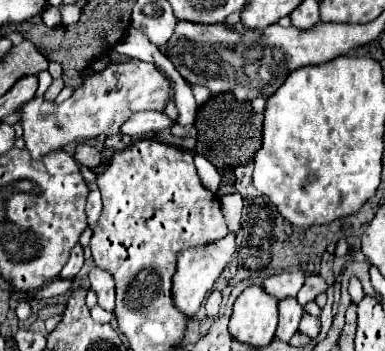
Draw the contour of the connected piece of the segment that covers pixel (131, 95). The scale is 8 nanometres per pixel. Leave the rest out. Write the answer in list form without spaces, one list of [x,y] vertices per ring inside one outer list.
[[[128,60],[110,64],[104,72],[94,72],[84,84],[62,104],[46,102],[42,96],[32,98],[20,106],[20,124],[24,128],[26,148],[34,158],[42,158],[46,152],[64,148],[76,140],[90,140],[100,134],[112,136],[120,132],[120,126],[136,112],[158,110],[164,112],[172,100],[172,82],[152,62]]]

